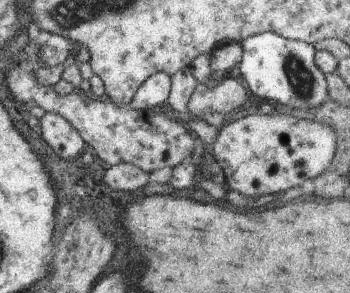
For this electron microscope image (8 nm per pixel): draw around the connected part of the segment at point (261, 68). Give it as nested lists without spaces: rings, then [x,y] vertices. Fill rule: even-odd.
[[[261,34],[247,38],[242,46],[239,72],[248,92],[263,100],[271,100],[288,108],[313,110],[329,100],[324,74],[315,66],[315,50],[311,44],[279,38],[275,34]]]

